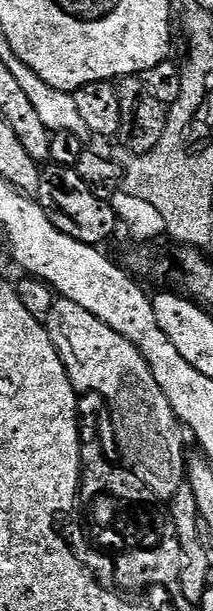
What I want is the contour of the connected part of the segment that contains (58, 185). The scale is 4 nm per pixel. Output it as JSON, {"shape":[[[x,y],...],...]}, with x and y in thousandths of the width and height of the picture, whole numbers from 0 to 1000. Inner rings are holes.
{"shape":[[[230,267],[207,272],[183,286],[183,306],[164,318],[183,339],[277,372],[296,385],[333,385],[333,391],[371,391],[371,398],[488,403],[488,394],[559,375],[559,363],[526,334],[498,324],[446,319],[390,293],[371,293],[362,278],[333,272],[286,272]]]}

